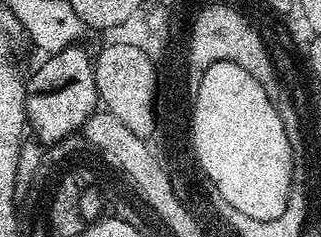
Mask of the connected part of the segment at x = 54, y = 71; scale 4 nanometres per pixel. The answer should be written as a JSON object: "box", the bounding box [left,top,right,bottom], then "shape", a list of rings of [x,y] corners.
{"box":[25,44,98,140],"shape":[[[75,44],[57,54],[47,55],[45,62],[36,71],[31,72],[28,78],[32,83],[32,90],[36,93],[25,102],[25,106],[31,111],[35,131],[45,140],[53,140],[67,133],[98,103],[94,62],[90,54],[88,58],[82,47],[83,45]]]}

